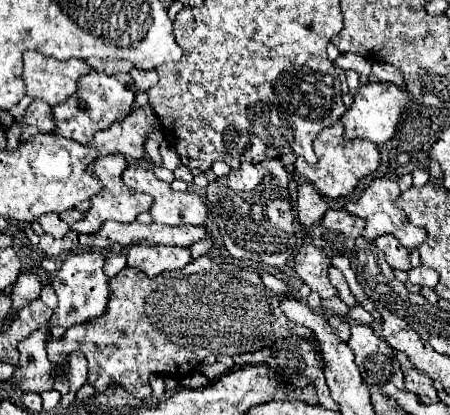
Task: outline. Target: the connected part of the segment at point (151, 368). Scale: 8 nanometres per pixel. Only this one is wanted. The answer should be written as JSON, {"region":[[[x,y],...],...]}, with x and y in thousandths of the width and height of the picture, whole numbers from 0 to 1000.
{"region":[[[458,610],[418,634],[409,648],[356,658],[342,672],[324,667],[316,653],[293,643],[271,648],[244,677],[240,754],[231,754],[218,769],[191,773],[182,783],[156,788],[138,807],[138,817],[107,812],[102,846],[116,889],[138,889],[138,875],[151,875],[164,846],[182,846],[196,870],[196,918],[191,918],[196,928],[204,928],[213,942],[236,942],[236,933],[244,928],[267,928],[298,957],[320,961],[333,952],[329,908],[338,899],[351,904],[364,899],[373,908],[413,908],[440,894],[449,870],[467,855],[520,860],[533,851],[556,851],[582,836],[600,836],[609,822],[644,807],[662,807],[698,827],[698,807],[680,788],[653,783],[649,773],[636,769],[636,759],[618,740],[613,706],[587,692],[569,653],[556,653],[520,634],[502,634],[498,624]]]}

